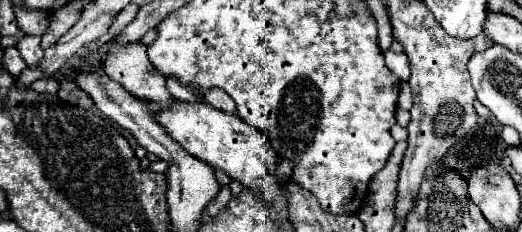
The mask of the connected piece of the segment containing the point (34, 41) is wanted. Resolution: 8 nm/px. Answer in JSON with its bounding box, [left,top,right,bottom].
[17,35,43,67]

